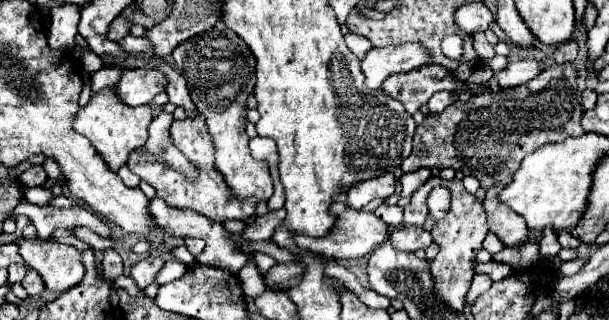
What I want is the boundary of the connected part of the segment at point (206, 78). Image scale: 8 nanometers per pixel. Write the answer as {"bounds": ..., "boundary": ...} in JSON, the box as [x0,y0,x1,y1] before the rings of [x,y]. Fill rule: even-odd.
{"bounds":[173,29,273,201],"boundary":[[[211,29],[207,33],[201,33],[197,37],[191,37],[185,43],[181,43],[173,51],[173,59],[175,59],[177,71],[187,81],[187,89],[191,93],[191,99],[193,99],[197,111],[201,115],[205,115],[205,119],[207,119],[207,131],[209,131],[213,147],[215,147],[215,165],[223,173],[225,183],[231,189],[233,197],[237,197],[237,199],[253,197],[257,201],[267,201],[273,195],[273,179],[269,175],[267,163],[257,161],[257,159],[251,157],[249,137],[245,133],[245,125],[247,125],[247,119],[245,119],[247,107],[245,107],[245,103],[247,103],[247,97],[249,97],[249,93],[253,91],[253,85],[255,85],[255,57],[253,57],[253,53],[245,45],[245,41],[239,39],[233,31],[229,31],[229,29],[227,31]]]}

